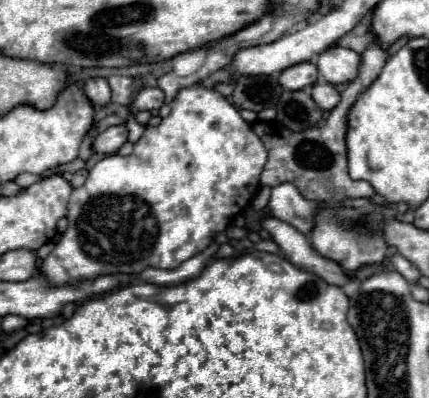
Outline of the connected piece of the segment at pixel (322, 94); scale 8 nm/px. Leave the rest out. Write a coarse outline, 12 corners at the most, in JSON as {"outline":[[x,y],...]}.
{"outline":[[322,81],[310,89],[322,111],[332,111],[340,101],[336,87]]}

